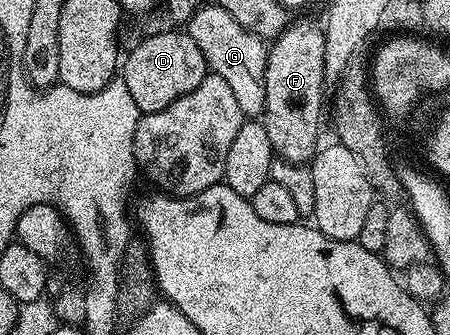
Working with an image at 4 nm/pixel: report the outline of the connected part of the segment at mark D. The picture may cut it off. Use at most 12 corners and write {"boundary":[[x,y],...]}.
{"boundary":[[178,28],[125,55],[120,81],[142,114],[200,84],[208,67]]}

